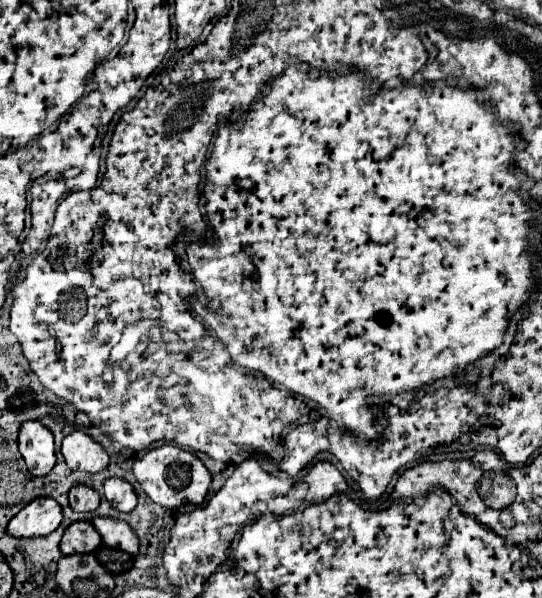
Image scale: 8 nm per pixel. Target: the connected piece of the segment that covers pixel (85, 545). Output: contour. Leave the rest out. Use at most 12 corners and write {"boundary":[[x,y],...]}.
{"boundary":[[91,522],[71,524],[61,538],[61,552],[87,554],[101,536]]}

